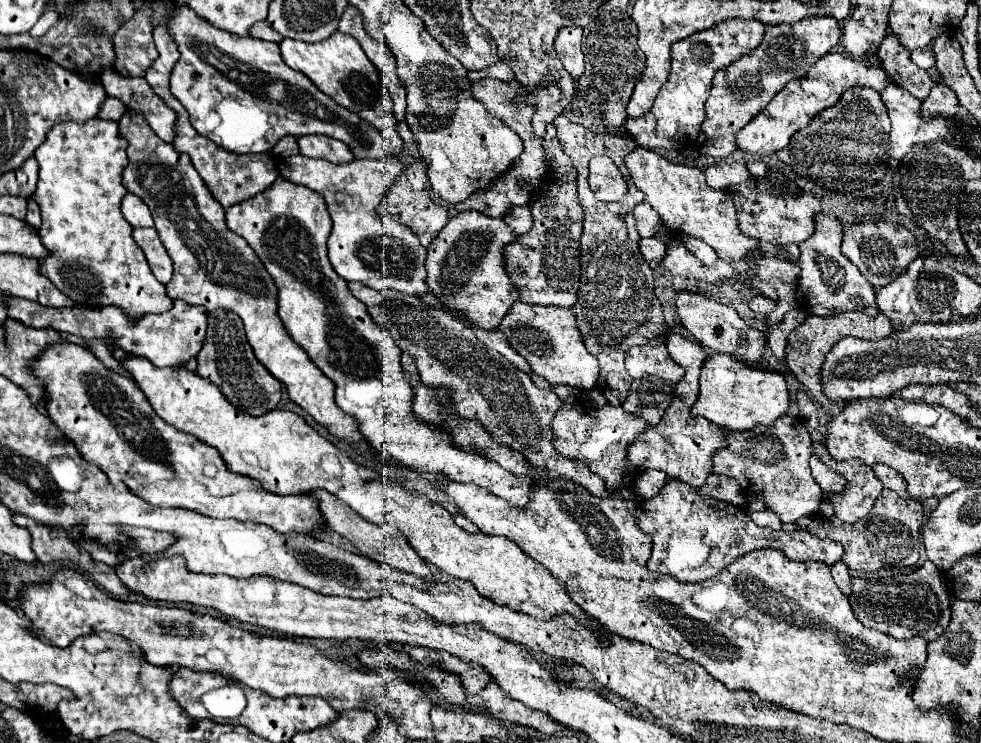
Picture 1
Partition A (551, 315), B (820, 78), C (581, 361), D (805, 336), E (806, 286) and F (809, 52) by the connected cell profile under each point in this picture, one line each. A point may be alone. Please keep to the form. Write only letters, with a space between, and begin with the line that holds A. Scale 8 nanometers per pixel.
A C
B
D
E
F

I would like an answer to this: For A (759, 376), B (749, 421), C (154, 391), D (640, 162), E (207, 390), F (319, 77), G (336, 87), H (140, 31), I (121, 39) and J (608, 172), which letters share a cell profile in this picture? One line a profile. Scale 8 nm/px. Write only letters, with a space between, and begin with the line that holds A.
A B
C E
D
F G
H I
J

